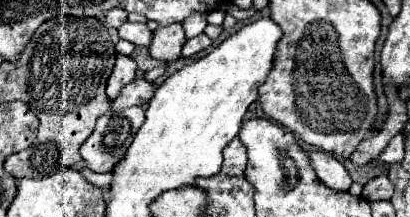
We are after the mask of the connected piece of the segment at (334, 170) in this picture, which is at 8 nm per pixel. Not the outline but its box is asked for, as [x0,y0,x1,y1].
[309,151,353,191]

